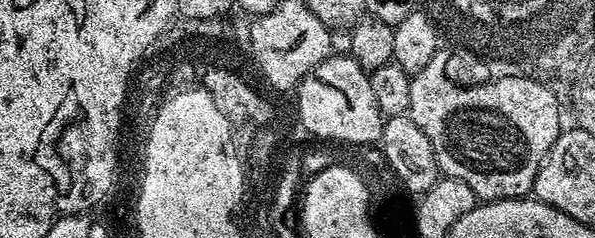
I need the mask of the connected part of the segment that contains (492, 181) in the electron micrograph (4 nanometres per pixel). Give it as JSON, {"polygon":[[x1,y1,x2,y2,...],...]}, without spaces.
{"polygon":[[442,56,430,61,424,72,410,79,412,100,409,117,428,136,432,152,438,161,439,171,447,178,464,180,482,202,499,202,509,198,525,198,534,189,537,173,549,155,558,135,564,130,556,106,556,97,551,97,531,82,498,82,482,89,461,90,450,85,442,76,445,60]]}

